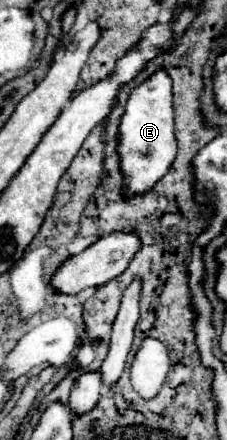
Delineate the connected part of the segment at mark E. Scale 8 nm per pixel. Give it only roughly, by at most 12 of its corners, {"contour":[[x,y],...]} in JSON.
{"contour":[[171,77],[139,83],[117,133],[123,195],[141,197],[177,153]]}

